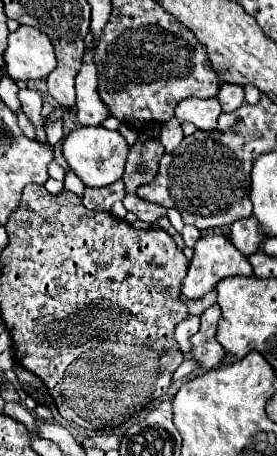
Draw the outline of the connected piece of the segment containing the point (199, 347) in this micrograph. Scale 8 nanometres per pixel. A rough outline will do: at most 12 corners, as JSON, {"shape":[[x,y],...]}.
{"shape":[[220,307],[202,313],[190,337],[190,357],[202,371],[222,365],[226,351],[216,341]]}

